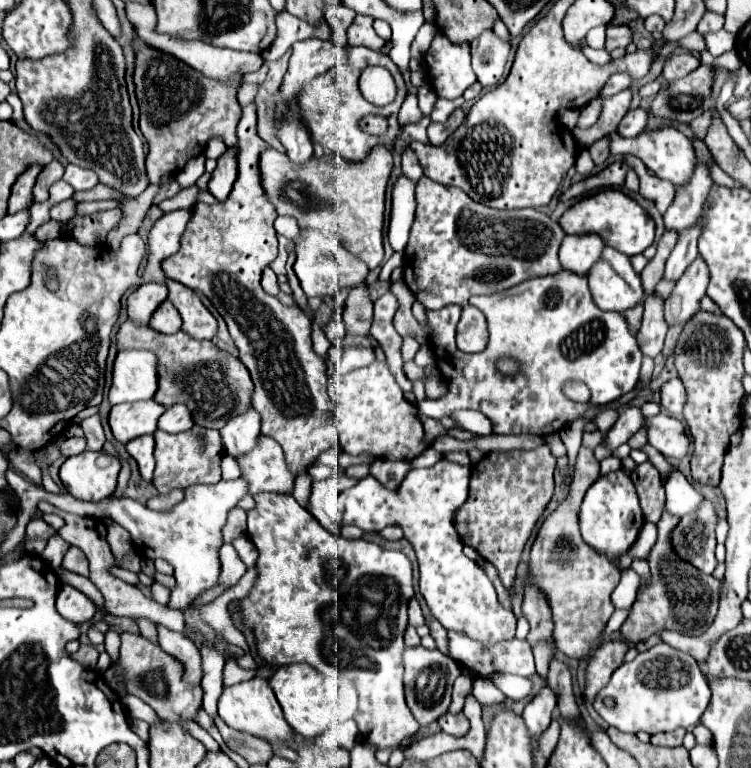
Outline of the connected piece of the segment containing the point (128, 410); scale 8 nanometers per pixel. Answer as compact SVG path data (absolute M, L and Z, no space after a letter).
M140 400L132 404L118 404L112 406L108 424L112 428L112 434L118 442L126 444L138 436L154 434L156 422L164 414L164 406L160 406L154 400Z

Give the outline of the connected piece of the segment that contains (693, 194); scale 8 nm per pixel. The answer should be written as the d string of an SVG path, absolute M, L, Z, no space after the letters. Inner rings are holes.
M698 138L692 140L692 146L696 148L696 170L688 180L688 186L680 186L680 190L676 190L676 196L664 214L666 228L672 228L676 232L696 224L700 208L714 182L710 176L710 164L714 162L714 158L708 146L704 146L704 140Z

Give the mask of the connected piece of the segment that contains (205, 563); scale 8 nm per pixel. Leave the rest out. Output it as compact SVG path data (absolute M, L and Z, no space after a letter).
M220 480L212 486L190 486L186 488L186 498L176 504L176 508L168 512L156 512L148 506L132 500L132 498L108 498L100 502L87 502L72 498L70 494L52 494L48 498L50 504L84 517L99 518L108 516L120 526L124 526L134 542L134 548L144 558L164 558L174 566L174 575L177 582L171 592L170 609L181 610L190 605L190 602L204 590L218 584L220 576L220 558L218 550L224 544L222 528L226 524L226 516L230 508L238 504L238 500L248 492L248 484L244 480Z

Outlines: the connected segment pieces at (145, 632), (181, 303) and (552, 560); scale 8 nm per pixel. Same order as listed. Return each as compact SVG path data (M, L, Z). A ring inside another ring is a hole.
M134 618L134 622L138 624L142 636L146 636L152 642L156 642L156 624L152 620L148 620L148 618Z
M166 280L166 286L170 292L168 300L174 302L174 306L178 308L178 312L184 320L182 330L196 340L212 340L216 336L218 322L208 312L208 308L200 302L196 292L192 292L190 288L186 288L174 280Z
M594 416L586 419L578 419L564 426L560 430L562 442L568 448L568 458L570 458L570 470L576 470L570 482L570 492L568 496L560 502L560 506L544 520L530 552L530 564L528 564L528 576L526 582L534 584L538 590L542 590L548 598L550 610L552 610L552 620L554 620L554 640L556 648L564 652L568 658L588 658L586 666L586 688L584 688L584 698L588 702L596 700L596 694L608 684L612 672L624 662L624 654L628 652L628 642L604 642L604 628L606 636L614 634L620 630L624 620L628 618L628 610L616 610L610 600L612 590L620 582L620 570L614 568L608 558L598 556L596 550L592 550L588 544L582 542L580 528L578 528L578 512L582 498L590 484L600 476L600 464L594 458L590 448L582 445L582 436L586 422L592 422ZM580 448L580 452L578 452ZM578 454L578 458L576 458ZM608 622L608 626L606 626Z

